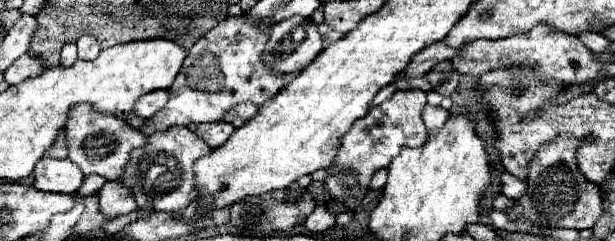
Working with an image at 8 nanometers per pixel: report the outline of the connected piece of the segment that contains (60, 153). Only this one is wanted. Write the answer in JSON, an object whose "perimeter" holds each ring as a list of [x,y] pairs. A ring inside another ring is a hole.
{"perimeter":[[[61,130],[61,134],[57,134],[57,140],[49,148],[49,156],[51,158],[67,158],[67,144],[65,144],[65,132],[63,130]]]}

